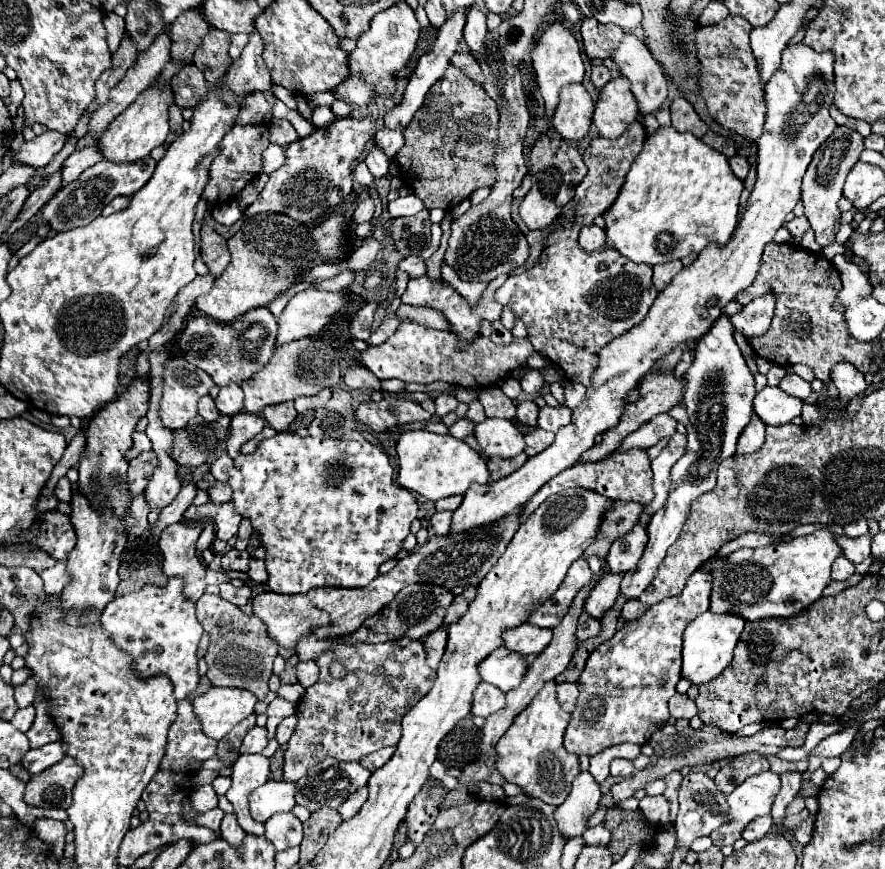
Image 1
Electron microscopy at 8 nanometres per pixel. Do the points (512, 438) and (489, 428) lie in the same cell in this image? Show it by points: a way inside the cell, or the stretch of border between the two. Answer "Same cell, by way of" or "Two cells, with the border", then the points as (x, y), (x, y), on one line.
Same cell, by way of (500, 432)

